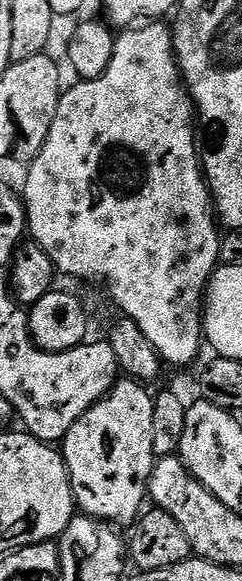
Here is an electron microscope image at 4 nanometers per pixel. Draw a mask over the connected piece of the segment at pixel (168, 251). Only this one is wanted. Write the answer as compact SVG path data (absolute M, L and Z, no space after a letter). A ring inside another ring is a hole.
M153 20L118 33L115 52L111 56L111 64L107 64L107 72L103 72L103 76L98 78L74 81L74 86L62 93L55 120L51 120L51 132L47 132L47 140L36 158L28 163L29 175L25 178L23 201L28 237L39 248L43 248L47 256L51 256L54 267L60 273L62 270L73 278L102 282L109 289L114 304L121 309L120 313L139 324L139 332L147 336L162 363L189 366L196 360L201 346L203 347L205 291L209 289L209 280L219 265L222 235L217 234L219 222L215 217L215 203L209 192L209 183L205 180L205 171L201 169L199 146L195 141L195 103L183 85L181 68L177 65L176 54L173 53L173 32L165 24L164 21Z

